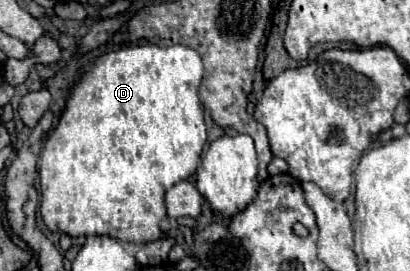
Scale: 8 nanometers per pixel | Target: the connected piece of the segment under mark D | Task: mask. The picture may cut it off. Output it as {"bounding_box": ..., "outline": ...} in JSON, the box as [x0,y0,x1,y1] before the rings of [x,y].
{"bounding_box":[39,44,208,244],"outline":[[[139,44],[139,46],[123,46],[115,52],[103,54],[101,58],[93,60],[81,74],[81,78],[71,84],[71,96],[67,100],[67,106],[59,118],[57,128],[50,132],[39,156],[39,184],[41,184],[41,218],[45,226],[51,232],[63,232],[69,234],[71,238],[81,238],[81,236],[91,236],[91,234],[107,234],[113,238],[119,238],[121,242],[131,242],[131,244],[145,244],[145,242],[155,242],[161,238],[161,220],[167,216],[165,210],[165,192],[181,180],[187,180],[199,166],[201,152],[205,146],[208,135],[207,127],[203,122],[203,110],[201,102],[197,96],[197,88],[203,78],[203,60],[201,56],[191,50],[189,46],[177,44],[169,48],[161,48],[155,44]]]}

